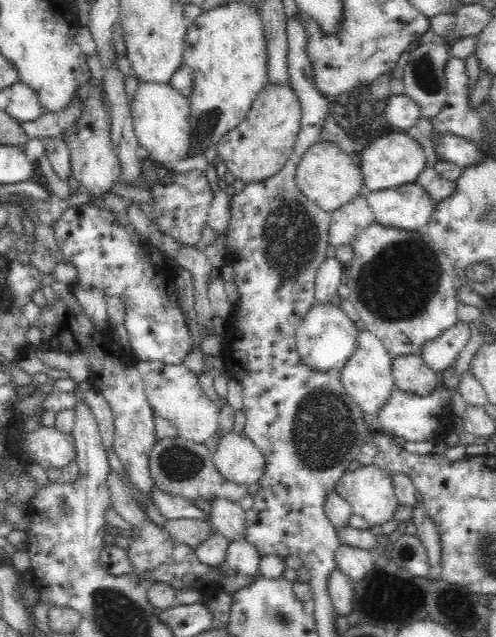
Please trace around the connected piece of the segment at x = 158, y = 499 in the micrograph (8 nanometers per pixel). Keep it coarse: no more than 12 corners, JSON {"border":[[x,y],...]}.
{"border":[[152,488],[148,497],[164,519],[200,518],[183,497]]}

